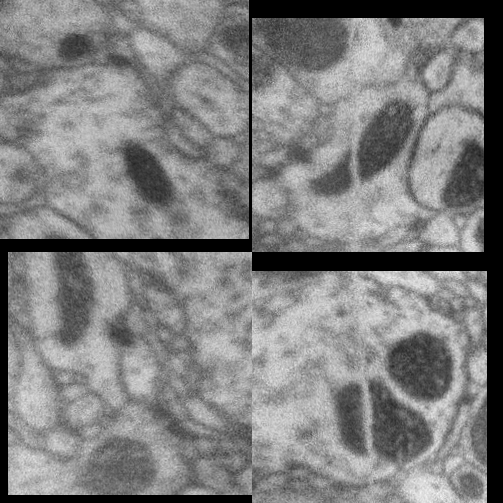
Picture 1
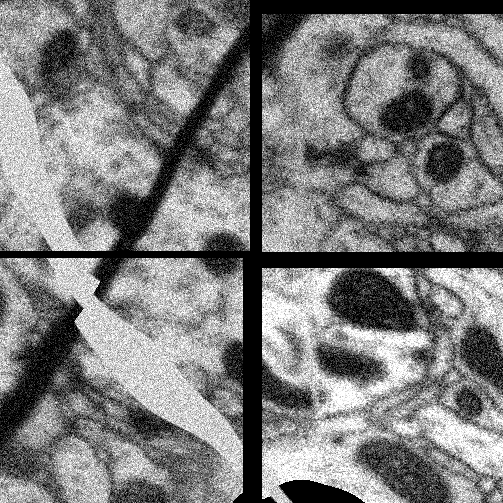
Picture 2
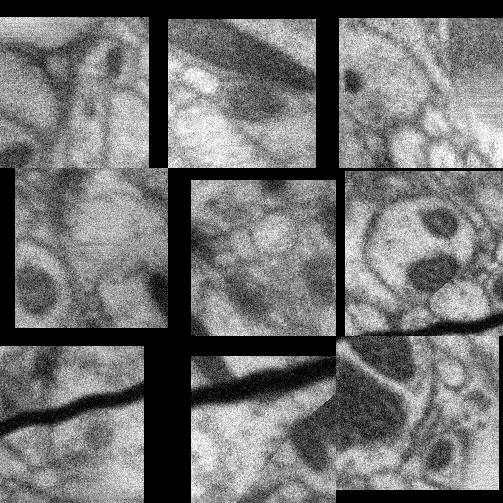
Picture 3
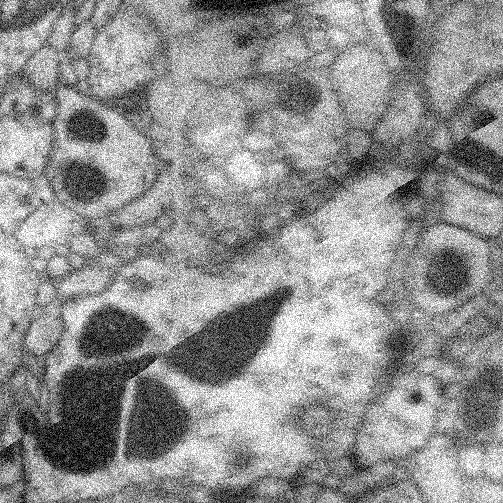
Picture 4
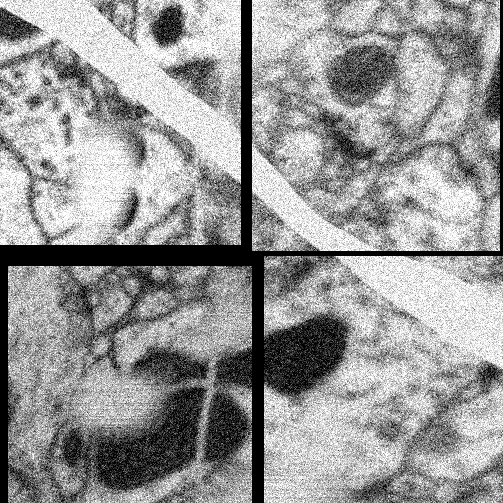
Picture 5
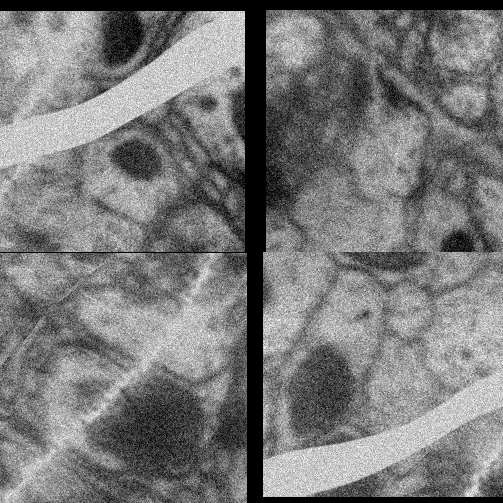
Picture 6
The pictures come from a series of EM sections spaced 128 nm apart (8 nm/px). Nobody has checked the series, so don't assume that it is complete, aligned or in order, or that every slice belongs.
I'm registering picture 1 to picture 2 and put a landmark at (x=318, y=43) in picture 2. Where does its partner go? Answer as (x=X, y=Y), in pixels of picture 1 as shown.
(x=373, y=127)

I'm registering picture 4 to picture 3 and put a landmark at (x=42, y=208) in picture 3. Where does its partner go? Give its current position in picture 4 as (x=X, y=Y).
(x=441, y=201)

